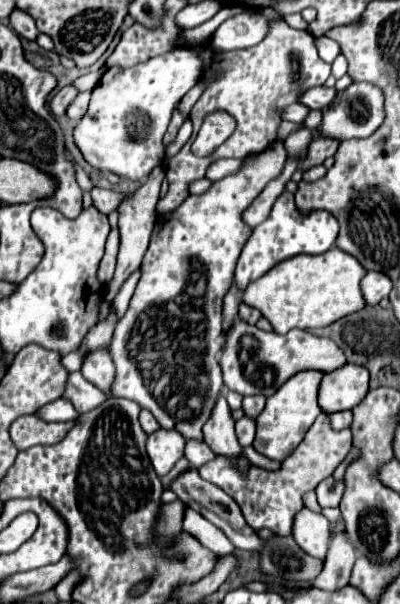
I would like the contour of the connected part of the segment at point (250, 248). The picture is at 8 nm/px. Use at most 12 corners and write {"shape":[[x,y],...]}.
{"shape":[[293,194],[275,200],[241,250],[237,288],[297,254],[335,244],[339,224],[301,214]]}

